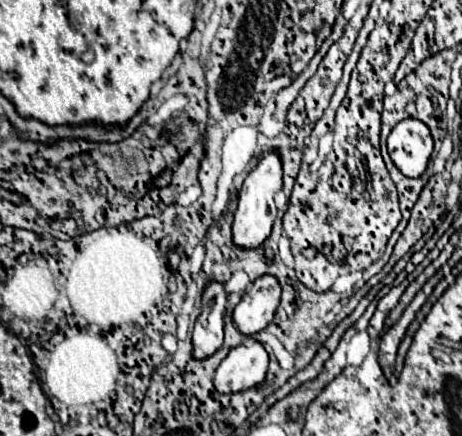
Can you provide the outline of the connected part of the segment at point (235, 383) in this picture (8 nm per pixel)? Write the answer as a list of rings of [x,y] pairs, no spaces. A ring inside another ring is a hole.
[[[260,343],[250,347],[238,345],[220,363],[214,377],[214,387],[218,393],[232,395],[252,387],[258,387],[268,373],[268,353]]]

